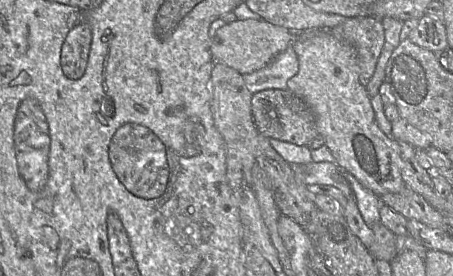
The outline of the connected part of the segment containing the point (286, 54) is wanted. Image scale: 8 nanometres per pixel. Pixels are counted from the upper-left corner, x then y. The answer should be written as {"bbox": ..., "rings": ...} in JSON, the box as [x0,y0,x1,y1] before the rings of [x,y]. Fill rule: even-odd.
{"bbox":[243,45,299,93],"rings":[[[289,45],[267,66],[252,73],[243,74],[248,90],[258,93],[267,89],[287,89],[287,81],[299,70],[298,57]]]}

